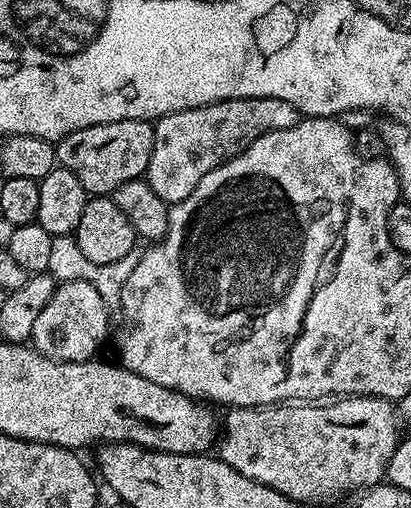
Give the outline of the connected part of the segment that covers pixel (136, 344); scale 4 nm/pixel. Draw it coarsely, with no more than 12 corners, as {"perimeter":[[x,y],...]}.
{"perimeter":[[330,117],[202,175],[122,287],[119,364],[263,409],[358,158]]}

